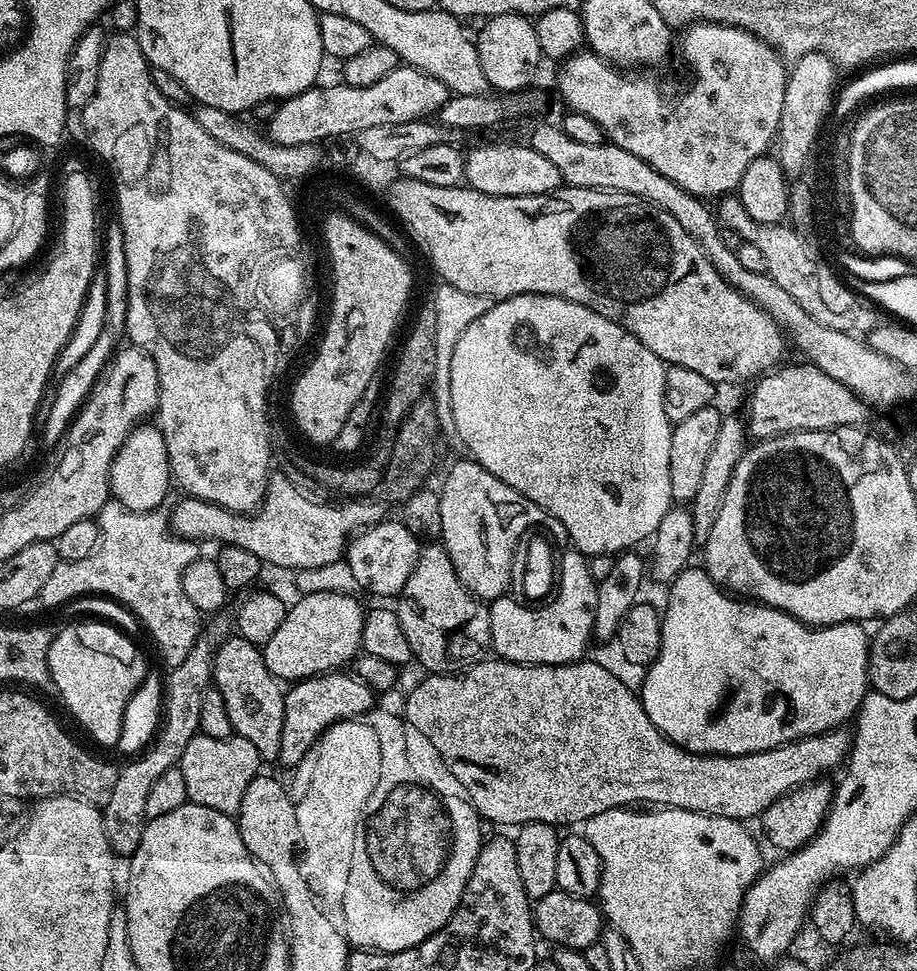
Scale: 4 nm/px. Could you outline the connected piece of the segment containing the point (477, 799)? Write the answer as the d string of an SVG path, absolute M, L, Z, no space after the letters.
M485 658L462 672L428 674L423 678L425 680L421 684L413 686L412 693L409 694L408 701L404 704L403 719L410 727L420 731L430 740L434 750L443 758L445 766L465 788L473 808L487 823L489 820L492 824L513 824L513 826L534 822L553 826L580 824L583 820L594 819L595 816L603 817L606 810L623 809L624 804L640 804L643 800L648 803L648 806L694 810L707 816L734 818L741 822L749 822L748 820L754 819L755 816L756 819L763 817L764 811L774 802L778 802L778 798L787 796L789 792L802 787L803 784L810 784L813 780L821 779L825 775L823 772L832 772L836 767L839 769L847 761L850 751L849 733L847 731L844 733L844 730L833 730L821 732L819 736L804 736L800 740L793 740L791 744L783 744L765 752L742 754L741 756L703 756L700 752L687 752L685 748L671 744L658 730L658 726L654 726L654 722L650 722L639 695L633 689L631 692L610 669L595 664L591 658L578 660L574 664L515 664L499 658Z

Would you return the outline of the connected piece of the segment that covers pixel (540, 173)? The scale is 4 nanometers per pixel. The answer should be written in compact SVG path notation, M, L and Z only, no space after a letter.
M527 143L521 144L480 144L467 149L464 158L464 180L467 187L482 194L495 196L537 196L555 192L562 181L558 166L542 154L538 154Z

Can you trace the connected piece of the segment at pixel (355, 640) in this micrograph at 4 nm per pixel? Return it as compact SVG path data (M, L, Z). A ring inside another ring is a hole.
M306 592L299 597L300 601L289 607L282 626L270 637L270 642L262 645L264 661L269 670L281 682L307 680L310 676L323 676L326 672L340 670L344 663L355 661L361 651L362 626L364 625L365 605L355 600L355 595L347 592Z

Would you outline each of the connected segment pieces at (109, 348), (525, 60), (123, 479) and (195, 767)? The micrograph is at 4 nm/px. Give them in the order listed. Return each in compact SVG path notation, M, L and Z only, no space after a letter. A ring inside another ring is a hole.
M116 222L109 223L106 228L106 238L102 240L102 271L106 274L106 322L102 322L102 331L94 347L55 385L56 397L48 408L48 417L44 420L44 440L48 444L61 443L62 437L67 433L77 412L80 411L88 392L94 382L107 369L114 353L121 347L126 333L126 306L128 305L128 275L126 274L126 250L124 249L124 231L116 232Z
M507 12L483 21L484 29L475 37L478 62L482 62L482 74L486 74L489 89L500 94L515 94L529 87L536 67L542 61L538 46L536 25L519 12Z
M145 422L126 438L124 445L116 451L110 470L111 495L122 506L135 512L155 512L168 496L168 484L173 483L170 462L166 454L166 442L155 423Z
M198 734L190 738L186 750L182 750L178 767L182 770L182 778L186 778L189 804L210 806L210 810L235 817L242 806L246 786L250 786L250 782L261 771L262 761L258 750L254 750L246 738L235 734L230 738L210 738Z

